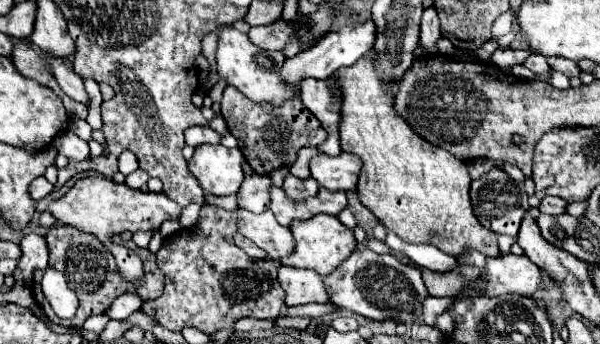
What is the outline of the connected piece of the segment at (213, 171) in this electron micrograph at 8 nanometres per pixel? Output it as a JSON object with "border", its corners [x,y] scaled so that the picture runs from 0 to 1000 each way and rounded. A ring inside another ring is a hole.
{"border":[[[335,419],[315,465],[315,494],[335,529],[342,558],[358,570],[395,564],[405,529],[408,459],[398,430],[375,430],[372,419]]]}

